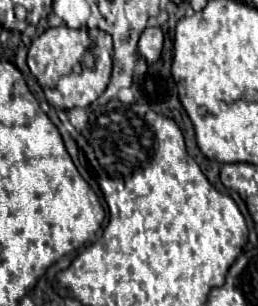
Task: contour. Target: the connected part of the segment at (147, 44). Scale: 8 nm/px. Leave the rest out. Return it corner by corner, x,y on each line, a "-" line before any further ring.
147,26
139,38
137,44
137,52
141,54
141,58
145,58
147,64
155,64
161,56
163,50
163,32
157,26

